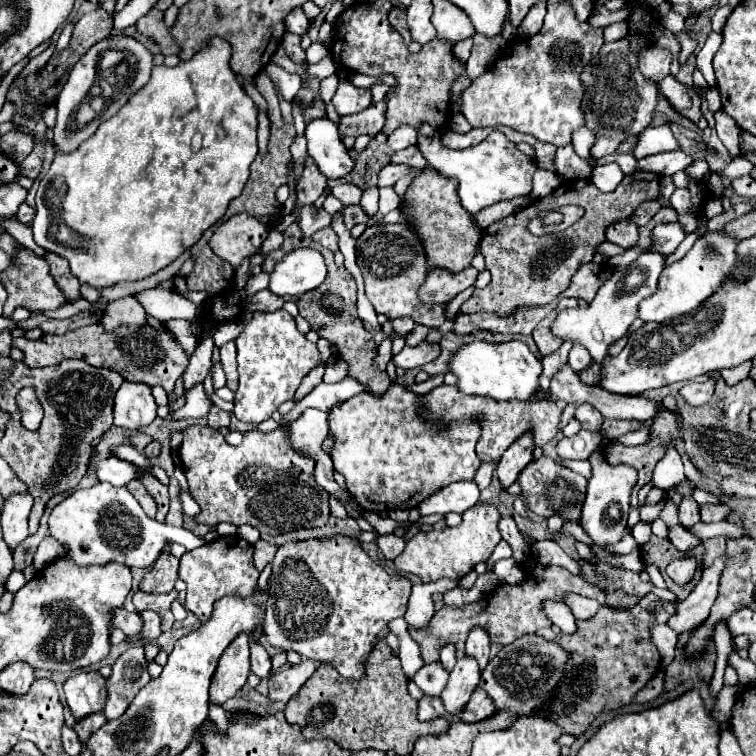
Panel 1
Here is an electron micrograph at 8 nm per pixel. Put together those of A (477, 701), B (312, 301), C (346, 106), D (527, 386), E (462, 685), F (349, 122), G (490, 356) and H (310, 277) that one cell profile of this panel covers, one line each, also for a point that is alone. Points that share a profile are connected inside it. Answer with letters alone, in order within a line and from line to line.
A
B
C
D G
E
F
H

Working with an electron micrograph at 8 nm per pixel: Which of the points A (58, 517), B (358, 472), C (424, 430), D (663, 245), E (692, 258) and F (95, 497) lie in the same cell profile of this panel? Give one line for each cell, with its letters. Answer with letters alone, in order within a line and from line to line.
A F
B C
D
E

